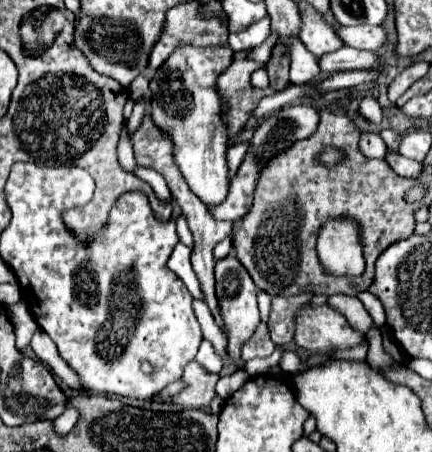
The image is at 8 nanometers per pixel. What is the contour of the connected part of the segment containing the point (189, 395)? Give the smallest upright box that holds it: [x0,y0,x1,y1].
[153,362,219,408]

